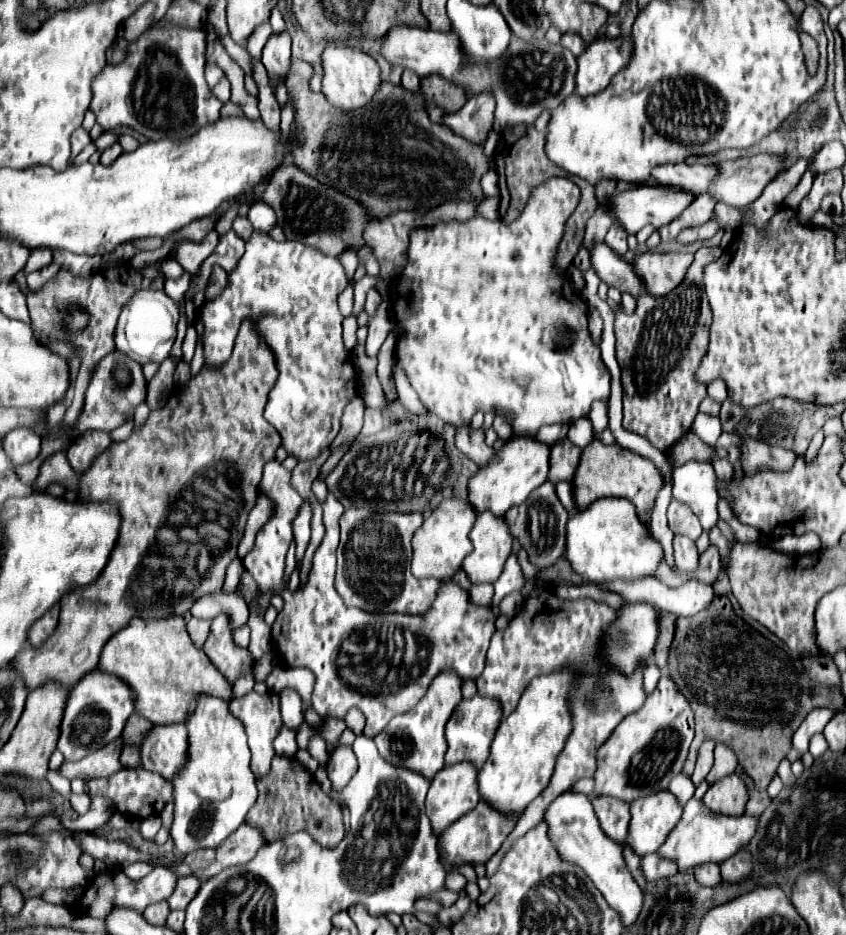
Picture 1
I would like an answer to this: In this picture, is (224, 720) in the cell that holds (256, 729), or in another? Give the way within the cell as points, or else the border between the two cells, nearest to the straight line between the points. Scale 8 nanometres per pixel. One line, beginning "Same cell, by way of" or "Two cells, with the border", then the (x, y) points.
Two cells, with the border (230, 700), (229, 707), (231, 713), (238, 716), (242, 720), (243, 725), (245, 725), (249, 749), (252, 753), (250, 766), (257, 779)

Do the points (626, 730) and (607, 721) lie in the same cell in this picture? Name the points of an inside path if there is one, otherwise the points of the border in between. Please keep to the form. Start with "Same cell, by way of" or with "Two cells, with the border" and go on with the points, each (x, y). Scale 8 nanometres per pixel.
Two cells, with the border (593, 778), (596, 769), (596, 750), (610, 738), (615, 727), (627, 715), (636, 713), (643, 707), (648, 694)

